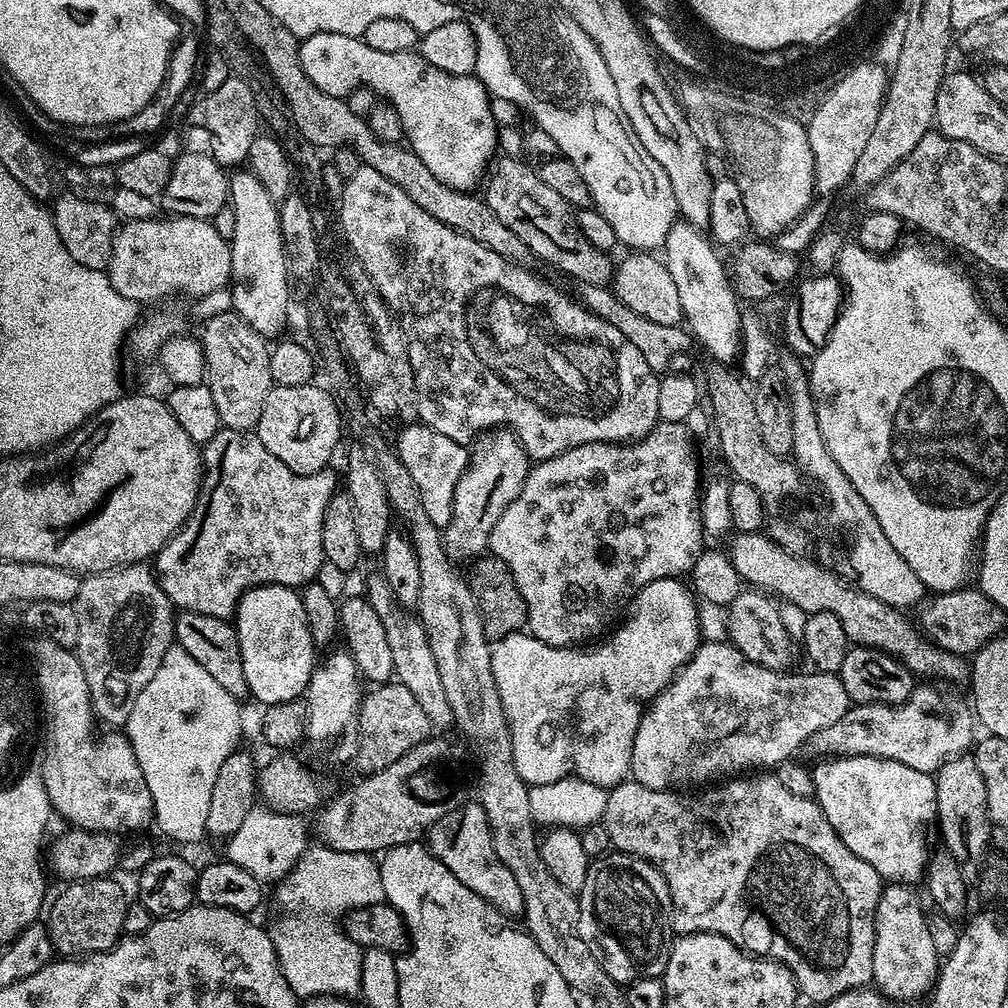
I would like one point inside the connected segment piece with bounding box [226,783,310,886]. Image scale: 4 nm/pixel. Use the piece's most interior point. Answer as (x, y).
(268, 843)

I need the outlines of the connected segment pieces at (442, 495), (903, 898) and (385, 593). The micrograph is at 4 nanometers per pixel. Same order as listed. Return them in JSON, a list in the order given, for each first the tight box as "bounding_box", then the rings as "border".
[{"bounding_box":[394,422,469,530],"border":[[[419,422],[405,423],[402,428],[404,429],[401,430],[394,446],[395,451],[405,469],[410,472],[430,521],[443,530],[452,517],[454,490],[458,486],[458,478],[462,478],[468,468],[469,449],[454,442],[454,438],[446,438],[446,434],[438,434],[438,430]]]},{"bounding_box":[872,883,937,1002],"border":[[[889,883],[881,891],[876,907],[872,979],[875,987],[892,1002],[916,1000],[924,991],[927,993],[937,981],[936,940],[928,929],[928,920],[920,909],[920,900],[912,891],[909,885]]]},{"bounding_box":[366,574,453,732],"border":[[[376,574],[368,580],[368,592],[366,591],[366,599],[370,602],[370,606],[374,606],[374,610],[378,610],[378,618],[382,618],[382,626],[386,630],[386,642],[390,642],[390,654],[394,658],[394,676],[399,683],[406,686],[406,690],[410,690],[410,694],[414,694],[414,698],[418,698],[418,704],[422,706],[428,718],[429,725],[433,729],[436,728],[440,732],[444,732],[453,727],[452,714],[450,705],[446,700],[445,687],[438,674],[438,665],[434,660],[434,653],[430,648],[430,642],[427,640],[426,630],[423,628],[423,622],[411,611],[402,610],[401,605],[397,604],[396,596],[392,593],[392,588],[383,575]]]}]

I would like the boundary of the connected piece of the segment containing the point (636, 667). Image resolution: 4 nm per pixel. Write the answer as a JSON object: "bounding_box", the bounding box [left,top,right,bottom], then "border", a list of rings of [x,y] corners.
{"bounding_box":[491,576,702,790],"border":[[[667,576],[642,586],[642,590],[632,597],[630,611],[627,613],[627,616],[623,623],[607,637],[609,640],[605,644],[598,645],[597,648],[588,648],[592,646],[556,648],[553,644],[543,644],[539,638],[524,630],[512,632],[491,645],[493,678],[497,686],[498,697],[501,698],[502,710],[508,723],[508,735],[512,739],[514,766],[521,778],[530,786],[558,782],[559,779],[573,775],[579,779],[584,779],[586,782],[611,790],[616,785],[623,784],[625,780],[629,779],[632,770],[631,752],[634,750],[635,732],[638,730],[640,719],[659,693],[668,687],[680,669],[695,654],[696,649],[702,643],[702,637],[700,634],[697,597],[694,595],[691,587],[680,578]]]}

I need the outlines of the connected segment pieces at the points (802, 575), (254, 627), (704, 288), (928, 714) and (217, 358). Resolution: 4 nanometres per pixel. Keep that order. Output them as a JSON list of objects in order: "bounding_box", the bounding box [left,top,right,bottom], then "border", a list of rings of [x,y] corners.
[{"bounding_box":[730,532,927,671],"border":[[[741,532],[732,537],[734,538],[730,555],[745,585],[763,590],[773,597],[781,596],[781,601],[798,606],[807,614],[813,612],[834,614],[834,618],[842,622],[842,630],[846,630],[848,639],[853,645],[879,648],[881,652],[888,652],[891,656],[899,658],[907,667],[924,668],[924,671],[927,671],[925,637],[913,625],[912,629],[900,617],[903,615],[897,609],[866,594],[847,579],[833,574],[811,559],[793,556],[767,535],[760,532]]]},{"bounding_box":[234,584,318,706],"border":[[[281,584],[251,588],[236,606],[234,627],[241,646],[242,665],[252,700],[261,700],[261,705],[267,706],[298,700],[307,693],[308,683],[312,680],[312,673],[318,664],[318,649],[312,643],[301,593],[297,589],[284,588]]]},{"bounding_box":[662,222,742,362],"border":[[[677,222],[666,234],[662,259],[666,270],[670,270],[670,278],[674,278],[684,320],[693,337],[708,347],[713,361],[732,362],[741,351],[742,309],[736,305],[738,295],[726,271],[726,264],[720,261],[716,251],[717,245],[701,229],[687,222]]]},{"bounding_box":[822,682,974,774],"border":[[[924,682],[919,686],[913,687],[912,695],[908,697],[907,700],[904,701],[903,704],[856,704],[852,706],[844,717],[839,718],[838,722],[835,722],[834,725],[825,729],[822,732],[823,738],[828,739],[828,748],[829,753],[835,754],[836,756],[877,756],[878,758],[882,758],[883,760],[893,760],[894,762],[902,762],[902,766],[910,766],[914,770],[922,770],[923,772],[927,772],[929,774],[935,774],[943,764],[948,763],[950,760],[955,760],[957,758],[963,757],[965,755],[964,752],[973,747],[974,737],[972,738],[972,724],[974,728],[974,712],[970,707],[969,701],[967,699],[964,700],[960,696],[955,696],[952,692],[947,692],[947,687],[938,686],[942,688],[935,688],[935,683],[932,682]]]},{"bounding_box":[206,310,274,432],"border":[[[234,310],[212,316],[210,324],[212,350],[210,346],[206,359],[210,365],[210,387],[214,406],[218,406],[218,418],[225,428],[251,432],[258,418],[262,418],[266,394],[270,394],[274,386],[270,378],[269,345],[266,346],[265,337]]]}]

